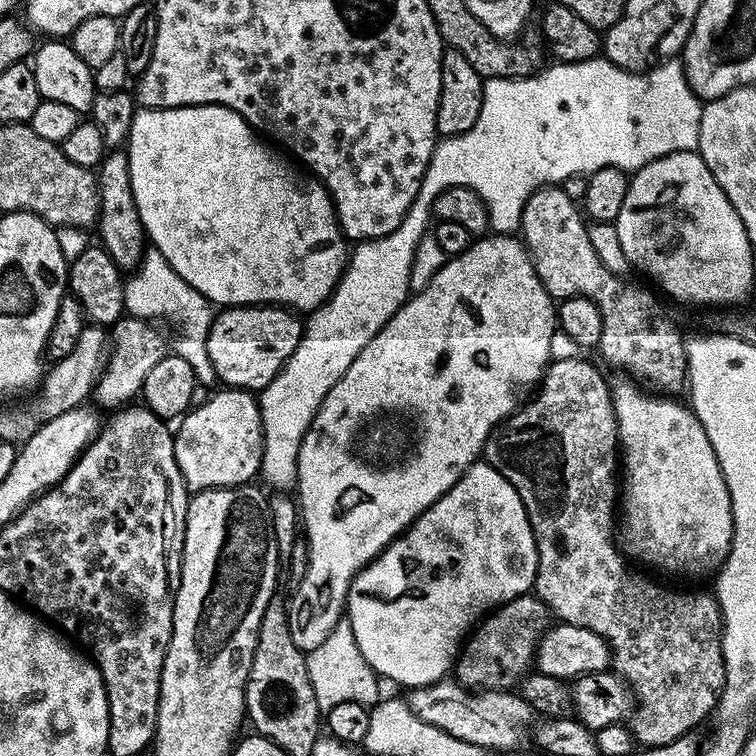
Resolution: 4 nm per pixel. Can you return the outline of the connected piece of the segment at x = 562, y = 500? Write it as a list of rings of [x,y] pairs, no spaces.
[[[553,359],[542,377],[538,391],[527,403],[517,408],[503,426],[493,431],[484,444],[482,456],[487,464],[494,466],[494,470],[498,470],[498,474],[507,478],[510,486],[518,490],[518,498],[522,498],[526,506],[526,514],[530,518],[530,526],[538,550],[535,595],[540,597],[541,602],[550,609],[557,621],[582,626],[586,630],[594,630],[594,634],[608,641],[608,647],[612,649],[611,667],[634,693],[635,708],[634,715],[631,717],[632,724],[630,723],[633,741],[646,748],[657,748],[674,742],[678,737],[685,736],[687,732],[699,729],[699,724],[707,716],[709,719],[715,713],[716,705],[720,702],[720,691],[724,689],[724,651],[720,637],[724,633],[724,619],[720,613],[720,604],[711,591],[675,592],[672,588],[664,589],[662,585],[655,584],[654,581],[647,580],[636,572],[628,572],[629,561],[618,547],[618,540],[614,535],[614,520],[612,524],[612,507],[615,504],[617,507],[618,504],[618,433],[612,405],[612,388],[604,381],[603,374],[588,360]]]

